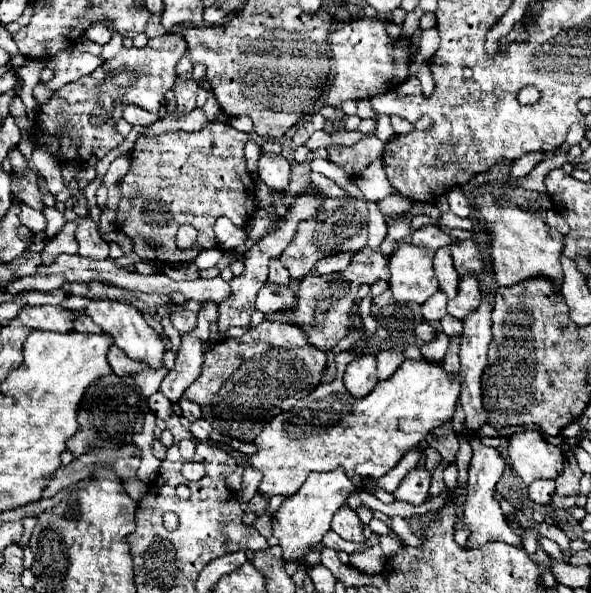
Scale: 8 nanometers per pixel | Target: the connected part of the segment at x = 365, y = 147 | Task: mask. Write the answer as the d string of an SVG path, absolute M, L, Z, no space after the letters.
M369 134L353 146L327 146L327 160L343 168L347 176L357 176L359 170L383 154L383 148L385 144L375 134Z

